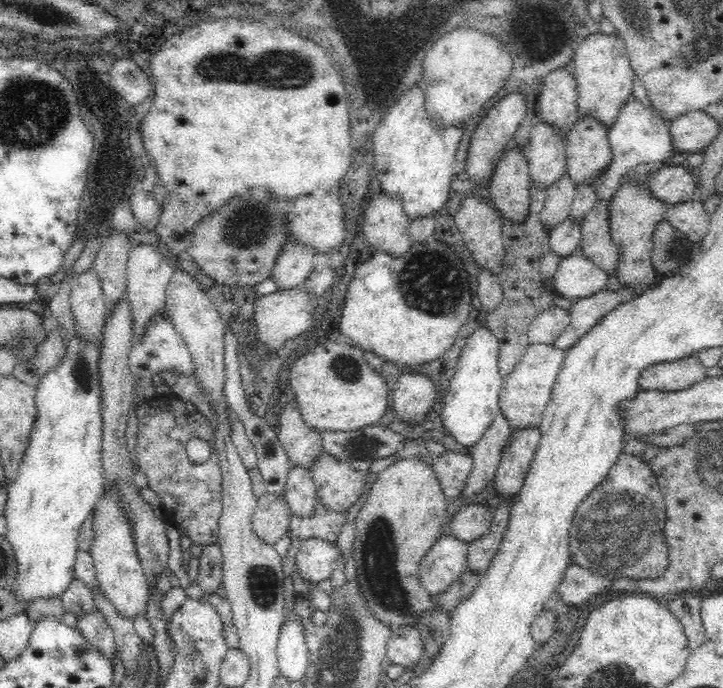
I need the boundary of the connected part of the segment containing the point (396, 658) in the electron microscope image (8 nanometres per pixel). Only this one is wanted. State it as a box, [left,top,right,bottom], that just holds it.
[386,625,425,667]

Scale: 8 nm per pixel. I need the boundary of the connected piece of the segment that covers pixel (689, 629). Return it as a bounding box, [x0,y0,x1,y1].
[666,594,707,651]

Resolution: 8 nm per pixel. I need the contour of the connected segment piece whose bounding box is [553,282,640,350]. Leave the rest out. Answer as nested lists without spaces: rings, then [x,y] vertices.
[[[621,284],[615,291],[610,290],[606,285],[602,290],[594,293],[590,297],[582,297],[577,301],[573,301],[573,305],[569,310],[570,322],[564,329],[564,332],[556,338],[554,346],[566,350],[570,348],[575,342],[587,331],[591,329],[602,318],[603,315],[608,314],[614,310],[616,306],[628,300],[632,300],[640,292],[633,292],[626,285]]]

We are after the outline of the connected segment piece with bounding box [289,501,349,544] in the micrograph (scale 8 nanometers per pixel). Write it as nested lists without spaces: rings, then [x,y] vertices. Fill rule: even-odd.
[[[318,501],[314,510],[312,510],[312,514],[308,516],[293,514],[289,530],[300,539],[321,538],[335,544],[338,532],[348,518],[348,513],[348,509],[342,510],[342,512],[327,510]]]

